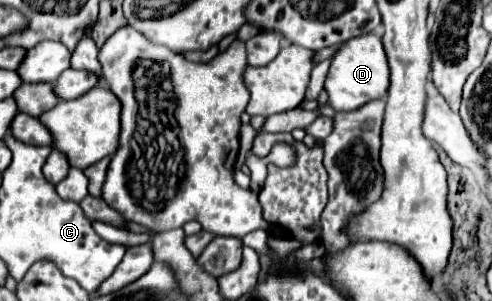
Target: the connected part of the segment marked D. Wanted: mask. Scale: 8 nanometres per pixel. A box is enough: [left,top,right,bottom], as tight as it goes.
[324,33,390,111]

